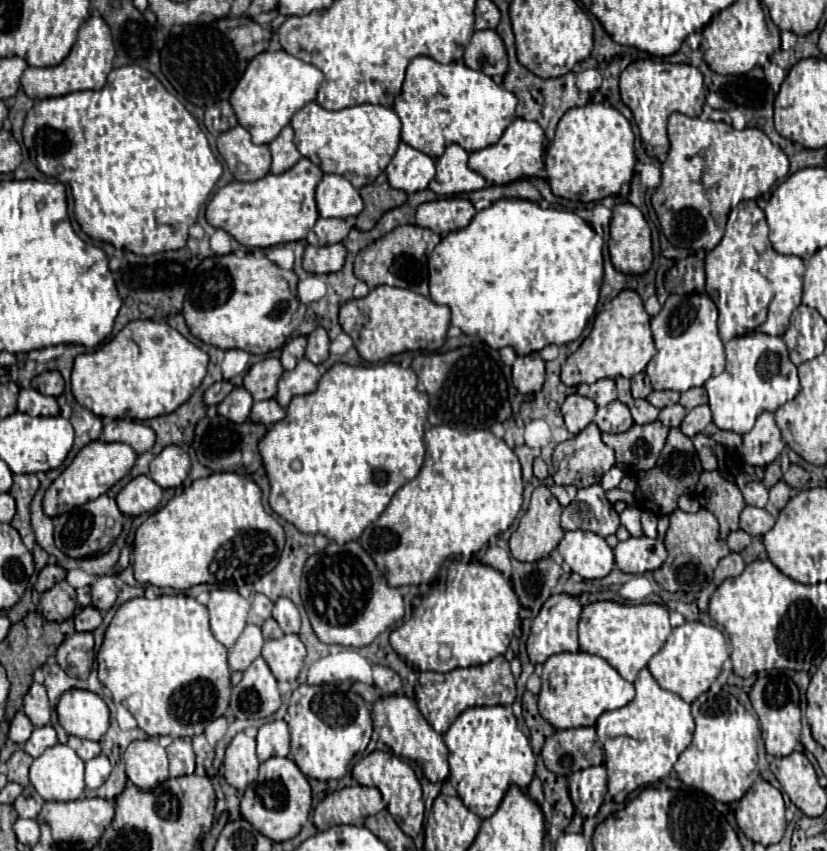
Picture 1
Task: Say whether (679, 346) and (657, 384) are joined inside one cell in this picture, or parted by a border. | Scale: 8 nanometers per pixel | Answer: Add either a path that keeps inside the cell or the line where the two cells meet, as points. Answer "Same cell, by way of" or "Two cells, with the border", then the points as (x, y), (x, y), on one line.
Same cell, by way of (672, 349)

